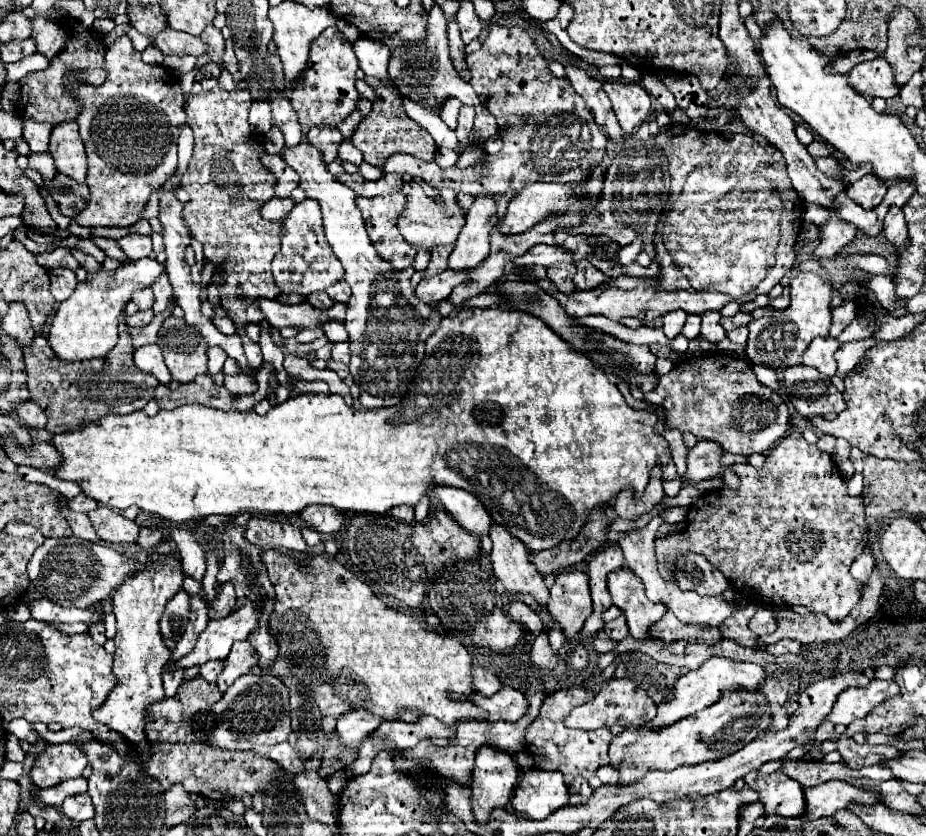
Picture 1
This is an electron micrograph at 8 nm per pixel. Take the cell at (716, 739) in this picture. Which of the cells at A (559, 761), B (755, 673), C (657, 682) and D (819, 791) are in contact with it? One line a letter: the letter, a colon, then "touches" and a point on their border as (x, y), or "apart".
A: touches (607, 751)
B: touches (699, 711)
C: apart
D: apart

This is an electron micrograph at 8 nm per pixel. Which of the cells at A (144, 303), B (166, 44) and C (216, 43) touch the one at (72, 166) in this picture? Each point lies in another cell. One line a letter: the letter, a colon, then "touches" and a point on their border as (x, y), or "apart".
A: apart
B: apart
C: apart

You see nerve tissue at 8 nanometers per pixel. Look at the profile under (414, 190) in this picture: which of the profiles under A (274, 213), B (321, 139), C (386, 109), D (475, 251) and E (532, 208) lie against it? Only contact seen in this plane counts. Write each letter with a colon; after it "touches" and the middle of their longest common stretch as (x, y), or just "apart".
A: apart
B: apart
C: apart
D: touches (460, 229)
E: apart

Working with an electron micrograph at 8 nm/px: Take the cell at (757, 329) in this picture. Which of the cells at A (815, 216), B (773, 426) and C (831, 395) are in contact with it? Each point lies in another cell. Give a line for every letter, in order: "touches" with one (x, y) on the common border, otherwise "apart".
A: apart
B: touches (748, 359)
C: touches (790, 365)

